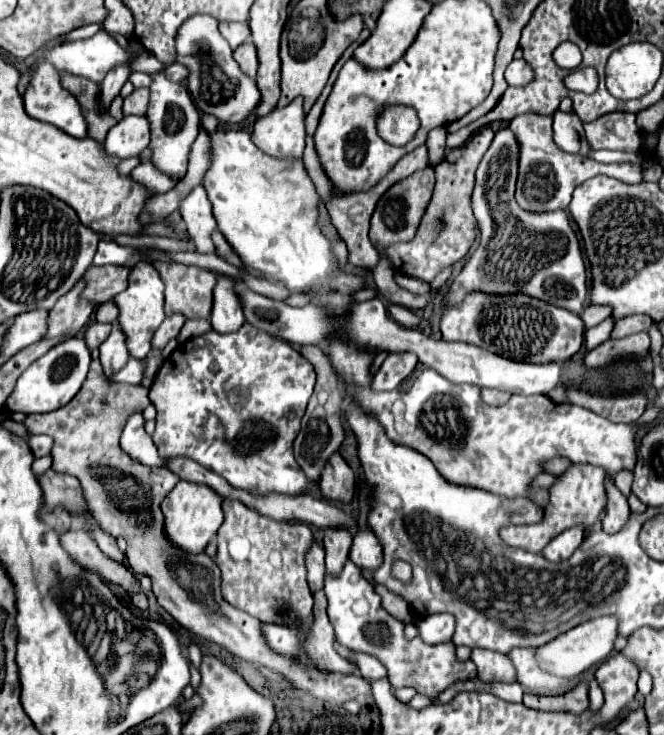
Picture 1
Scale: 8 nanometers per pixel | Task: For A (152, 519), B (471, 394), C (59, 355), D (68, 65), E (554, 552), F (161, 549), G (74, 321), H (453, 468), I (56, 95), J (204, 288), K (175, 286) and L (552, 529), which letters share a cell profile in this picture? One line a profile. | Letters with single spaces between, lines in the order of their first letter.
A F
B H
C
D
E
G
I
J K
L

